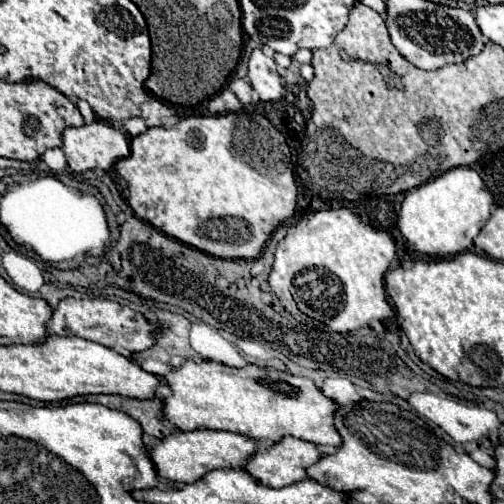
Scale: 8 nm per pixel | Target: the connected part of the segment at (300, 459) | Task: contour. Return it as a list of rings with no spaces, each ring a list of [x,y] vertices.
[[[283,436],[279,442],[261,442],[261,444],[257,444],[255,452],[249,456],[243,470],[247,474],[251,474],[263,486],[283,488],[283,486],[291,486],[291,484],[307,478],[307,474],[303,474],[303,470],[307,470],[307,466],[315,464],[319,460],[319,454],[321,452],[313,442]]]

